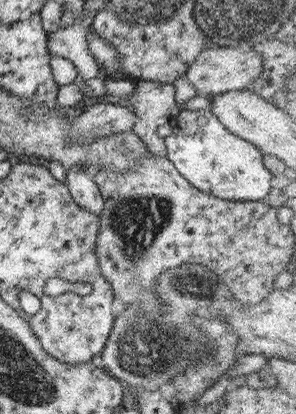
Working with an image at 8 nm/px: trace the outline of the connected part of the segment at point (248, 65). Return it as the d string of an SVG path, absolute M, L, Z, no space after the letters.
M232 45L228 47L207 47L186 69L184 78L192 84L200 96L212 96L248 88L249 84L261 73L262 60L260 54L250 50L248 46Z

